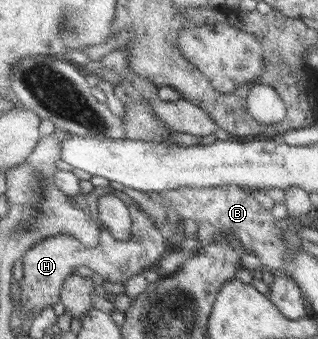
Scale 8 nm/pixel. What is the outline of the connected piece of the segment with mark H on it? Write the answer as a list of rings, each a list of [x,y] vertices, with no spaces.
[[[111,184],[105,187],[96,186],[90,193],[78,195],[75,198],[75,205],[79,205],[81,210],[85,209],[92,217],[98,218],[99,199],[102,195],[116,195],[125,201],[129,207],[133,223],[130,236],[126,240],[120,241],[110,233],[106,226],[103,226],[103,232],[100,233],[100,243],[96,246],[85,246],[76,237],[60,233],[48,237],[42,243],[36,244],[34,248],[25,252],[22,259],[23,278],[20,281],[20,303],[28,318],[33,319],[44,309],[53,307],[60,302],[62,283],[66,281],[68,275],[74,275],[74,271],[78,267],[88,267],[105,281],[124,285],[131,277],[156,267],[162,260],[160,257],[167,252],[167,239],[155,227],[154,219],[146,214],[140,205],[130,201],[124,191],[113,189]]]

